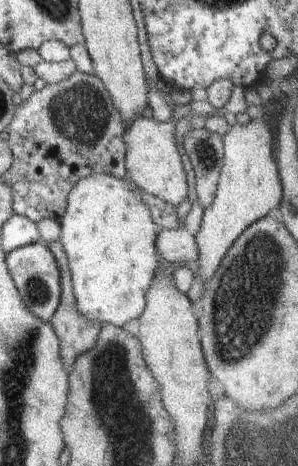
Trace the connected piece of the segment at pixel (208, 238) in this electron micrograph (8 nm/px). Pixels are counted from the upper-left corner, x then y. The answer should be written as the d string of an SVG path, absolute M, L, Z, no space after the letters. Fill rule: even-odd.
M265 117L251 119L248 124L234 123L234 126L230 126L230 130L224 136L221 136L224 158L217 193L214 202L204 209L200 230L198 230L198 234L194 235L196 246L198 246L196 261L199 264L198 270L194 272L194 281L206 284L216 274L216 270L218 270L218 266L226 256L226 252L230 250L230 246L234 244L234 241L242 232L257 220L268 215L272 208L278 208L282 200L282 182L280 182L278 168L276 168L275 153L272 152L274 150L272 142L275 142L275 138L270 132L270 126L266 124L264 119Z

